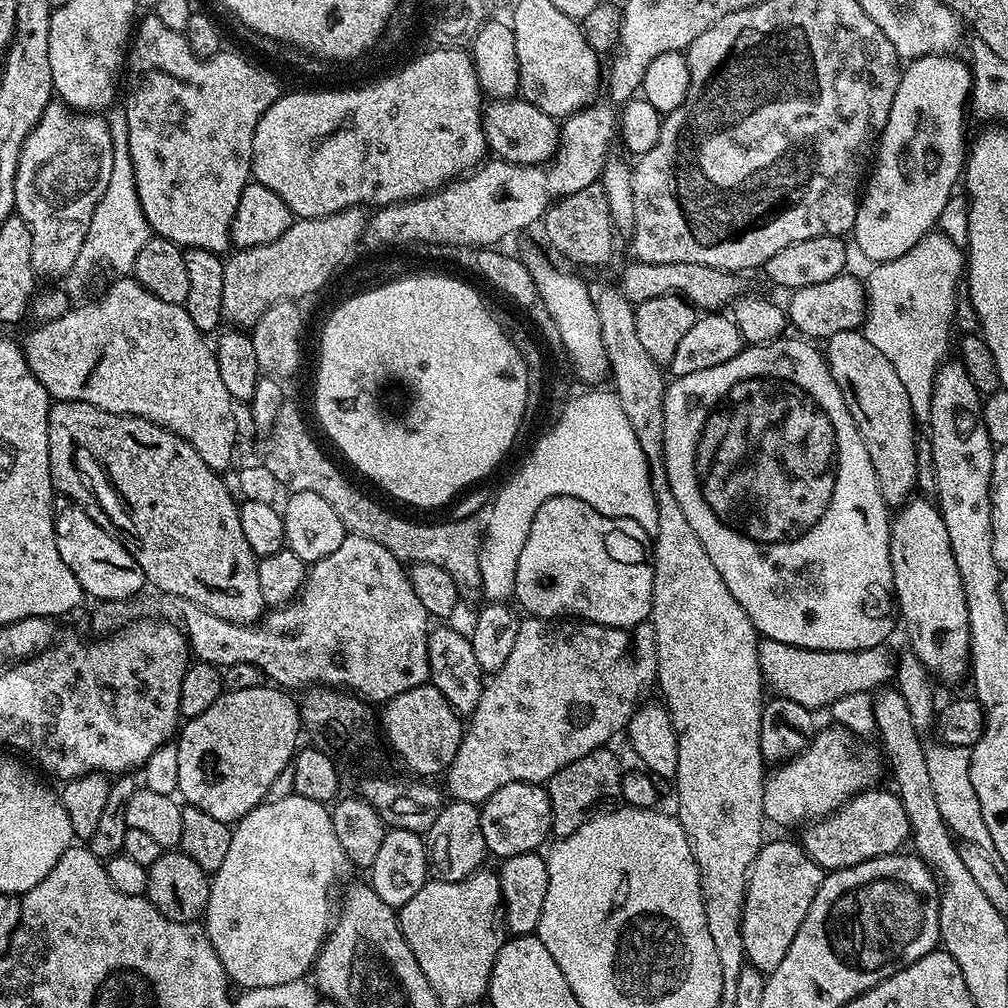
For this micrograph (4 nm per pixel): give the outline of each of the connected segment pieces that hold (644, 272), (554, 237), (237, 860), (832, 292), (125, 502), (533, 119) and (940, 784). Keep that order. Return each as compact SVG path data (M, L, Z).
M686 262L631 263L625 266L618 287L622 295L635 305L659 296L683 296L697 310L720 310L723 304L731 305L742 292L739 275L723 272L714 266L698 266Z
M597 182L586 186L586 190L578 190L578 194L562 196L548 205L544 213L542 229L548 240L568 260L576 264L585 264L588 268L596 268L604 264L612 256L616 248L618 233L610 218L610 202L606 202L603 183Z
M298 795L282 798L282 802L265 802L258 805L250 814L236 821L232 828L230 838L230 850L226 853L226 859L222 866L218 866L216 872L211 873L208 886L208 905L204 907L202 923L204 931L208 933L210 942L218 954L218 958L224 967L224 973L233 985L241 984L241 989L261 988L262 986L282 986L286 982L303 980L313 971L316 956L324 946L329 931L334 923L334 904L332 908L332 887L340 876L340 871L346 868L346 861L342 854L342 846L338 846L338 837L334 835L334 822L331 811L325 805L314 802L310 798L302 798Z
M851 274L835 276L830 282L818 282L818 286L797 288L786 303L788 323L797 328L799 335L816 342L827 341L828 337L843 332L857 331L868 313L868 293L863 279Z
M58 400L58 401L55 401L55 403L53 403L53 404L52 404L52 405L51 405L51 407L49 407L49 409L48 409L48 453L49 453L49 454L50 454L50 470L49 470L49 471L48 471L48 473L49 473L49 474L50 474L50 478L51 478L51 479L52 479L52 487L53 487L53 489L55 489L55 491L56 491L56 492L57 492L57 493L59 493L59 495L62 495L62 496L67 496L67 497L68 497L68 499L69 499L69 500L71 500L71 501L72 501L72 503L73 503L73 504L77 504L77 505L78 505L78 506L82 506L82 510L86 510L86 514L90 514L90 518L94 518L94 522L98 522L98 526L102 526L102 530L106 530L106 534L110 534L110 535L111 535L111 536L115 536L115 538L116 538L116 541L118 541L118 543L119 543L119 544L120 544L120 545L122 545L122 547L124 547L124 548L125 548L125 550L127 550L127 552L128 552L128 553L129 553L129 554L131 554L131 556L132 556L132 557L133 557L133 558L134 558L134 562L138 562L138 566L139 566L139 567L140 567L140 569L141 569L141 570L142 570L142 574L143 574L143 575L144 575L144 579L145 579L145 581L147 581L147 583L148 583L148 584L149 584L149 585L151 585L151 587L152 587L152 584L153 584L153 586L154 586L154 587L156 587L156 588L157 588L157 590L158 590L158 591L160 591L160 594L167 594L167 595L170 595L170 596L182 596L182 597L184 597L184 599L186 599L186 600L189 600L189 602L191 602L191 603L192 603L192 604L197 604L197 606L199 606L199 607L200 607L200 608L201 608L201 609L202 609L202 610L206 610L206 611L207 611L207 612L209 612L209 613L210 613L210 614L214 614L214 615L215 615L215 616L217 616L217 617L218 617L218 618L222 618L222 619L223 619L223 620L225 620L225 621L226 621L226 622L234 622L234 623L235 623L235 624L254 624L254 623L256 623L256 621L257 621L257 620L259 620L259 619L260 619L260 617L261 617L261 615L262 615L262 613L263 613L263 612L264 612L264 611L265 611L265 608L266 608L266 605L265 605L265 603L264 603L264 599L263 599L263 598L262 598L262 586L258 586L258 557L256 557L256 555L255 555L255 554L254 554L254 550L250 550L250 542L246 542L246 534L242 534L242 522L241 522L241 521L240 521L240 510L239 510L239 507L238 507L238 500L237 500L237 497L236 497L236 496L235 496L235 495L234 495L234 492L233 492L233 496L234 496L234 497L232 497L232 492L231 492L231 490L230 490L230 489L228 489L228 488L227 488L227 486L226 486L226 485L224 485L224 479L225 479L225 477L224 477L224 476L223 476L223 475L221 475L221 473L218 473L218 472L215 472L215 471L214 471L214 470L210 470L210 466L206 466L206 462L202 462L202 458L201 458L201 457L200 457L200 455L199 455L199 454L198 454L198 450L194 450L194 446L193 446L193 445L192 445L192 444L191 444L191 443L190 443L190 442L186 442L186 441L185 441L185 440L184 440L184 439L183 439L183 438L182 438L182 437L181 437L181 436L176 436L176 435L174 435L174 433L172 433L172 432L171 432L171 431L170 431L170 430L166 430L166 429L165 429L165 428L163 428L163 427L162 427L162 426L158 426L158 425L157 425L157 424L155 424L155 423L154 423L154 422L150 422L150 421L149 421L149 420L143 420L143 418L142 418L142 417L140 417L140 416L119 416L119 415L118 415L118 414L114 414L114 413L113 413L113 412L107 412L107 411L106 411L106 410L102 410L102 409L101 409L101 408L99 408L99 407L98 407L98 406L90 406L90 405L89 405L89 404L87 404L87 403L86 403L86 402L78 402L78 401L77 401L77 400Z
M509 98L507 100L489 99L482 108L484 114L484 137L488 142L488 152L493 157L511 164L548 163L560 147L560 129L557 117L538 110L529 100Z
M964 746L935 747L925 747L924 757L930 770L930 786L934 786L934 799L938 801L938 814L942 814L953 837L974 842L983 849L988 858L998 861L998 850L994 850L994 838L990 838L990 830L986 830L986 822L982 822L978 794L974 794L974 786L970 783L971 751Z

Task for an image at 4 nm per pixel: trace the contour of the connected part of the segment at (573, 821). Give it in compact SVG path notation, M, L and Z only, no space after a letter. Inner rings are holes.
M607 747L596 748L590 754L562 766L562 770L558 770L558 774L546 782L546 791L552 803L553 837L563 838L574 834L574 830L592 819L597 809L604 806L599 804L612 799L615 801L619 797L622 767L616 761L615 754L608 751Z

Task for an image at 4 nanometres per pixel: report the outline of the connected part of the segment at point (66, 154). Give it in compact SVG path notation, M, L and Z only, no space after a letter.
M59 102L48 103L42 118L34 126L34 130L30 130L30 134L22 146L22 154L18 158L18 170L14 178L14 202L16 203L14 212L15 215L20 216L26 222L26 226L30 226L32 268L36 272L37 277L67 277L68 271L74 266L74 258L78 258L78 250L82 250L84 236L90 230L90 218L94 214L94 206L98 206L102 194L106 194L106 186L110 186L110 170L114 170L114 146L112 145L112 135L108 129L107 119L100 114L77 114L67 104Z

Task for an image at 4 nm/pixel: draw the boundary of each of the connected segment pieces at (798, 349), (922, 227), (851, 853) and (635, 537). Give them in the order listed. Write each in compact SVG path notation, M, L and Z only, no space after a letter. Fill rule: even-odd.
M781 338L768 344L745 346L730 362L722 366L710 366L710 370L698 370L694 374L677 376L664 390L664 469L668 485L686 514L686 522L702 542L710 562L722 574L722 582L734 594L738 606L746 610L750 622L765 640L782 642L806 650L838 650L861 652L867 648L879 648L898 624L898 605L892 563L890 562L890 508L885 504L878 478L874 474L874 462L866 454L866 442L854 426L854 418L846 410L846 402L828 369L823 351L815 343L804 338Z
M952 54L922 56L913 59L901 71L898 90L890 106L890 118L878 137L874 167L867 177L851 230L861 254L872 260L873 265L902 258L906 250L913 248L923 236L933 231L939 225L942 210L946 210L961 183L966 163L964 108L966 112L972 94L972 69L965 61L963 64L955 58Z
M865 790L844 803L837 812L831 812L820 820L811 821L798 836L805 854L815 862L818 867L828 872L836 872L839 868L858 866L870 858L879 856L891 856L899 853L903 844L909 843L912 835L912 827L906 818L906 810L902 806L899 795L895 791L880 792L881 790Z
M555 496L542 506L534 514L534 522L530 522L530 534L526 534L526 546L522 546L522 555L518 558L518 570L514 578L514 600L517 600L525 608L527 615L541 620L558 620L561 618L575 618L580 622L590 624L601 624L607 628L627 628L632 629L636 624L643 624L652 614L652 595L654 594L654 566L652 565L653 541L638 522L630 518L614 518L594 510L586 502L582 502L573 496Z

